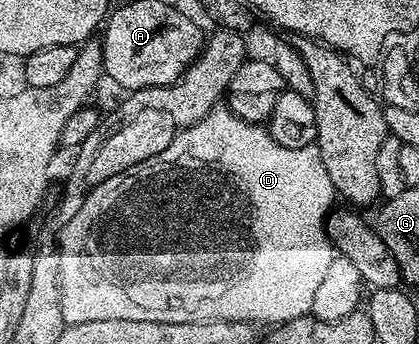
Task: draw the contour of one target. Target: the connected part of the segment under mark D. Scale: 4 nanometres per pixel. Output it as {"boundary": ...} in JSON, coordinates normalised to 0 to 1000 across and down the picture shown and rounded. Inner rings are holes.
{"boundary":[[[518,314],[504,320],[492,340],[473,349],[463,363],[427,381],[418,407],[406,419],[406,430],[396,430],[396,442],[379,448],[370,465],[389,477],[379,506],[329,500],[337,564],[296,564],[289,576],[236,576],[236,561],[222,558],[200,584],[196,605],[186,605],[181,625],[153,654],[153,669],[138,695],[138,724],[143,733],[143,858],[148,860],[148,919],[155,939],[174,948],[177,942],[205,942],[215,930],[377,930],[379,936],[403,936],[406,942],[434,942],[437,936],[499,936],[501,930],[523,927],[580,927],[604,942],[632,942],[630,936],[666,942],[671,936],[690,936],[704,924],[728,922],[749,884],[749,849],[759,840],[759,823],[773,811],[778,779],[788,779],[797,747],[797,718],[778,666],[778,637],[797,599],[797,590],[792,590],[797,555],[788,535],[788,512],[778,503],[778,477],[768,477],[768,453],[752,422],[740,422],[730,430],[673,430],[673,419],[663,419],[652,407],[628,363],[578,349],[542,314]]]}

